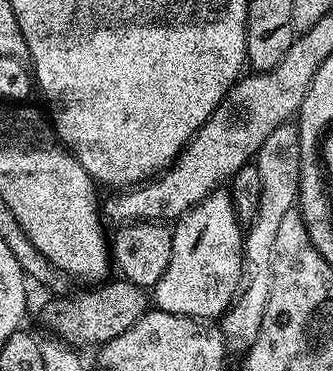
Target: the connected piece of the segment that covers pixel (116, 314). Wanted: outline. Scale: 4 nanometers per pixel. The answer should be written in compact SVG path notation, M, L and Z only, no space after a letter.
M122 280L104 281L96 285L92 294L72 296L55 296L43 306L43 322L50 333L63 342L76 348L92 346L98 348L103 343L113 340L113 336L121 336L121 332L137 324L141 316L149 308L149 294L144 287L134 286Z

